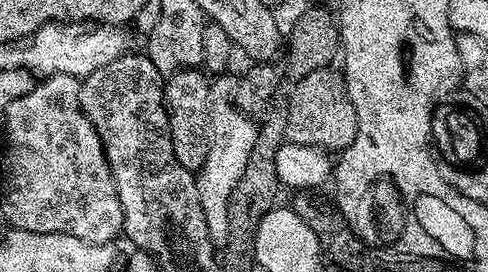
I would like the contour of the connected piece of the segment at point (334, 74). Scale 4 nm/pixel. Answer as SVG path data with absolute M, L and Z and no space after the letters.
M325 68L310 72L294 88L289 97L286 118L285 139L294 144L318 146L329 152L345 150L356 135L356 113L350 104L348 90L344 86L344 75L339 69Z

